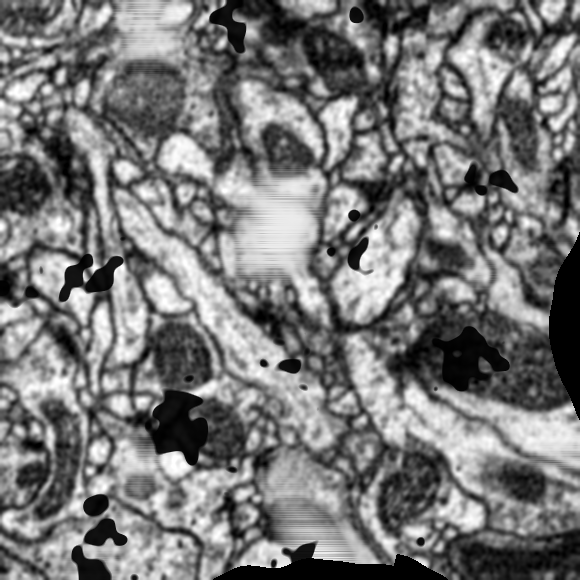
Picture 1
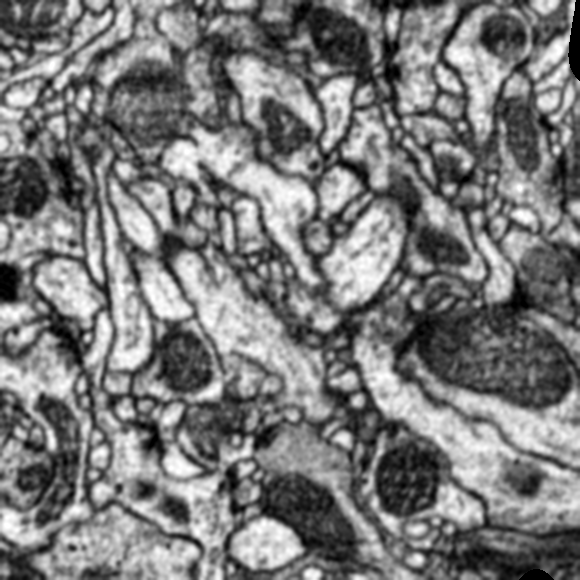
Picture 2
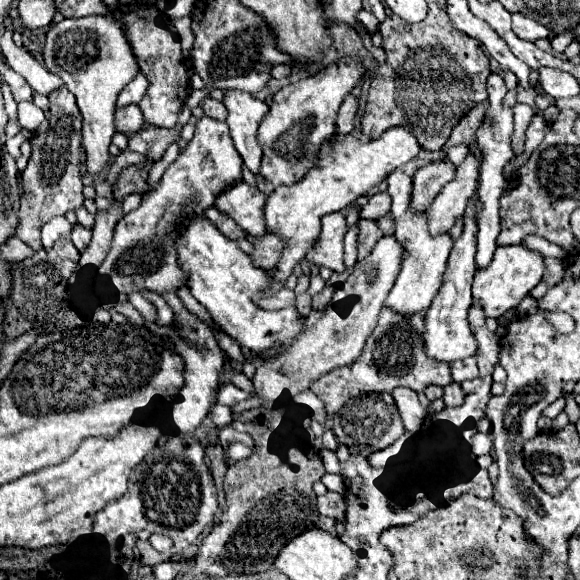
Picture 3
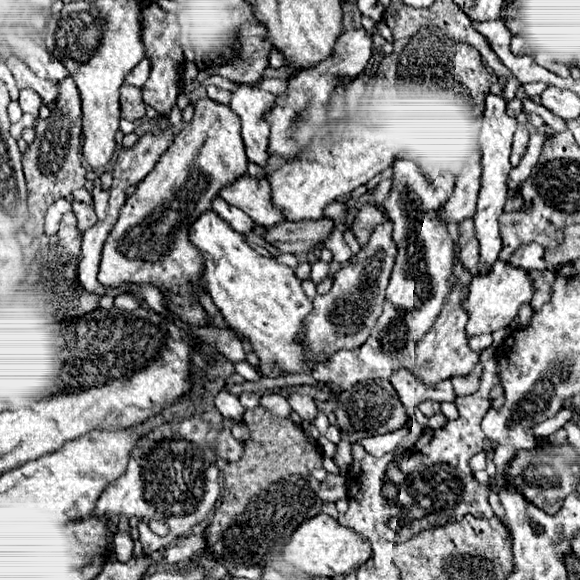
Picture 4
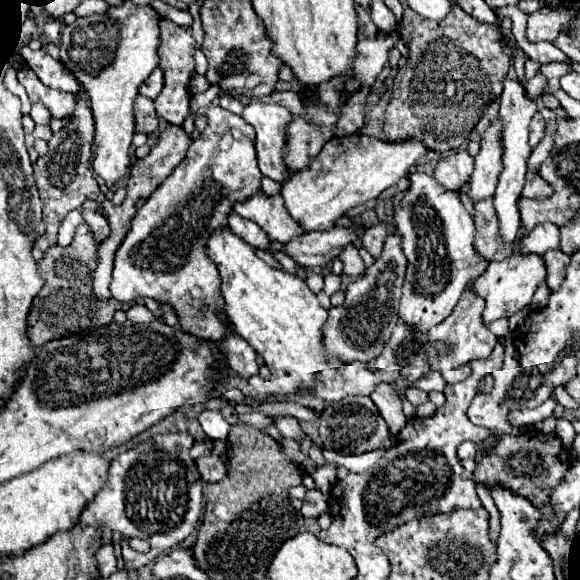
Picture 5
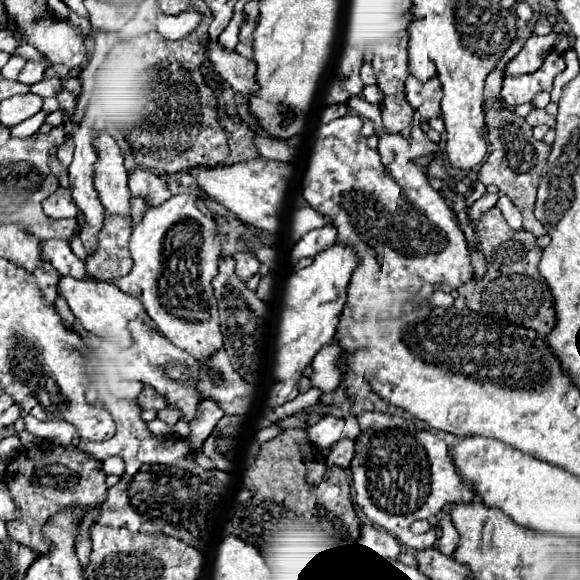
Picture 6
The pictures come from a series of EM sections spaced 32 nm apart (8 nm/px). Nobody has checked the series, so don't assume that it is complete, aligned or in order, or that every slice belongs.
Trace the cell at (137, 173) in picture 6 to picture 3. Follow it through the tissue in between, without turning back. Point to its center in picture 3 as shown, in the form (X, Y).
(426, 182)

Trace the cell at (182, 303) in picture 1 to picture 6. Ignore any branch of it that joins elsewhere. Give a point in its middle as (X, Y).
(174, 254)

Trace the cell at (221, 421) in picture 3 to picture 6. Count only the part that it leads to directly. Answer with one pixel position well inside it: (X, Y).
(329, 431)

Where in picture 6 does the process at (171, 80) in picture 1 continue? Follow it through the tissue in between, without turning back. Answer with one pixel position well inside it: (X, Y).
(154, 88)

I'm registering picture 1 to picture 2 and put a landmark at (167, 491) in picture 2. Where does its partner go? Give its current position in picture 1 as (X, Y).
(165, 488)

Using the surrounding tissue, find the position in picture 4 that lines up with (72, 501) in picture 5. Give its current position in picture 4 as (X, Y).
(89, 483)

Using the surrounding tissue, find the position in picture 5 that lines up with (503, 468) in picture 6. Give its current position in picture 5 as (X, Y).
(52, 487)

